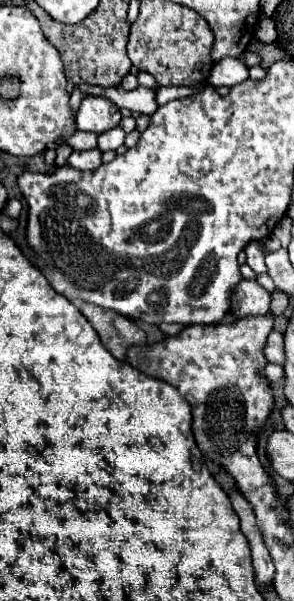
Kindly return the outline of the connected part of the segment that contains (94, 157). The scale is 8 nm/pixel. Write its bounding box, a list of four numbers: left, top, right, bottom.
[68,149,102,171]

